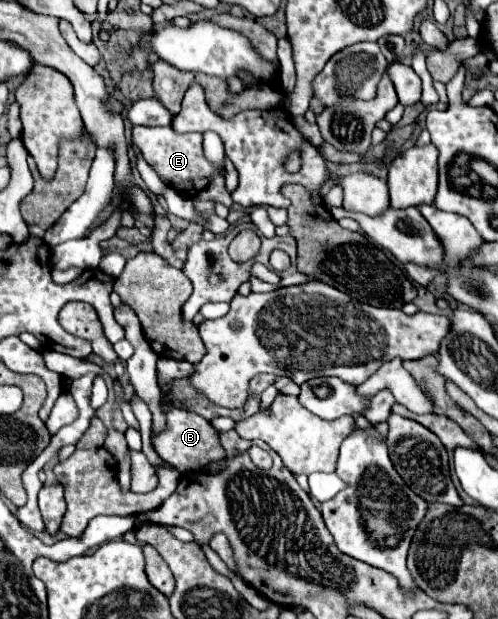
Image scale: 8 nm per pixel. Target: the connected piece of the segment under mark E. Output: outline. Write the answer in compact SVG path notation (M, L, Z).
M134 127L132 141L140 149L146 163L158 173L162 183L182 197L194 197L204 191L214 175L226 175L224 167L210 163L202 149L202 135L200 133L176 133L172 127Z

